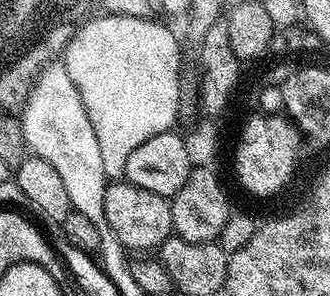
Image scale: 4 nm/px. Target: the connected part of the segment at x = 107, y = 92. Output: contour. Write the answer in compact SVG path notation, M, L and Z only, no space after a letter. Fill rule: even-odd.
M137 16L137 22L107 22L111 32L115 26L129 36L99 36L99 46L93 46L93 62L77 62L69 73L83 98L83 106L95 126L95 138L99 138L99 155L103 158L103 170L110 181L116 182L125 175L125 167L131 154L147 138L163 134L174 127L177 111L181 108L181 48L177 45L177 36L165 24L156 24L145 16Z

